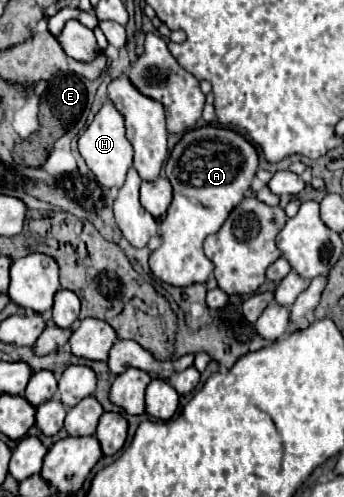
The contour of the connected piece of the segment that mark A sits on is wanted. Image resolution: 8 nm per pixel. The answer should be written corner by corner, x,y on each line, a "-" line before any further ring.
216,125
190,129
182,135
166,161
166,177
174,187
174,199
160,221
164,243
150,255
152,273
170,285
206,283
212,261
204,255
204,239
228,219
230,211
246,197
258,171
258,151
240,133

